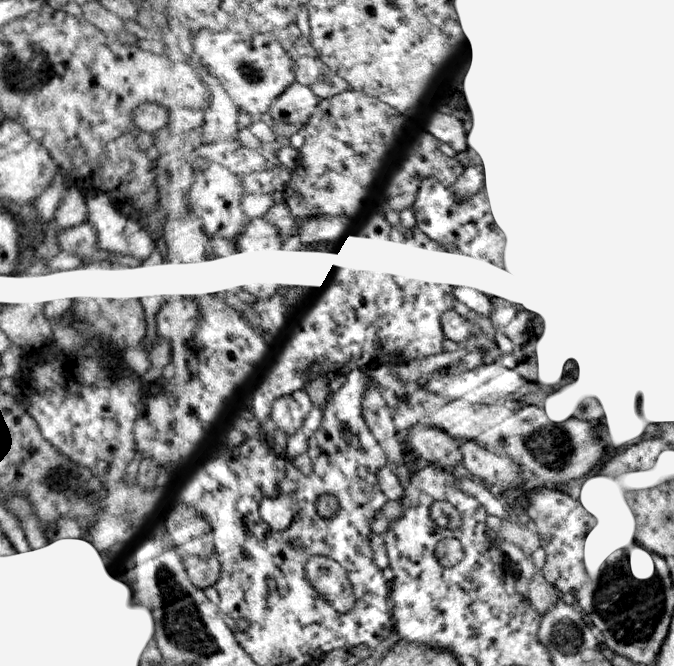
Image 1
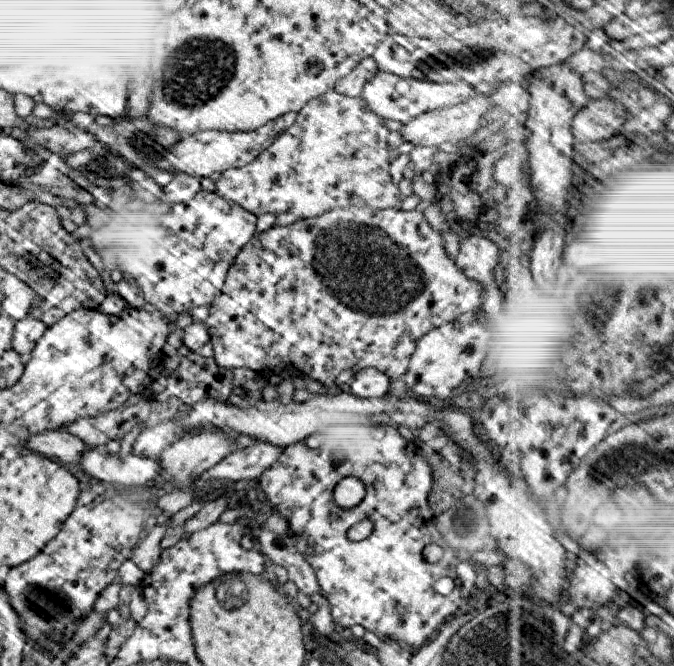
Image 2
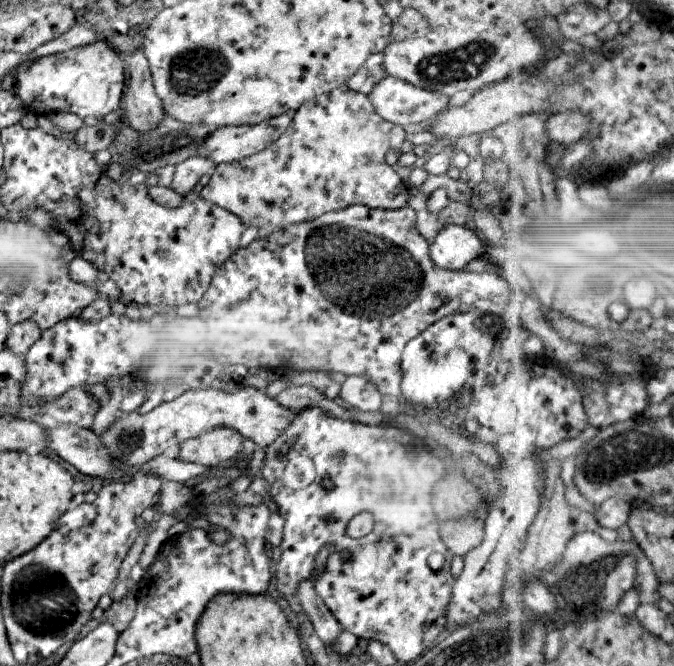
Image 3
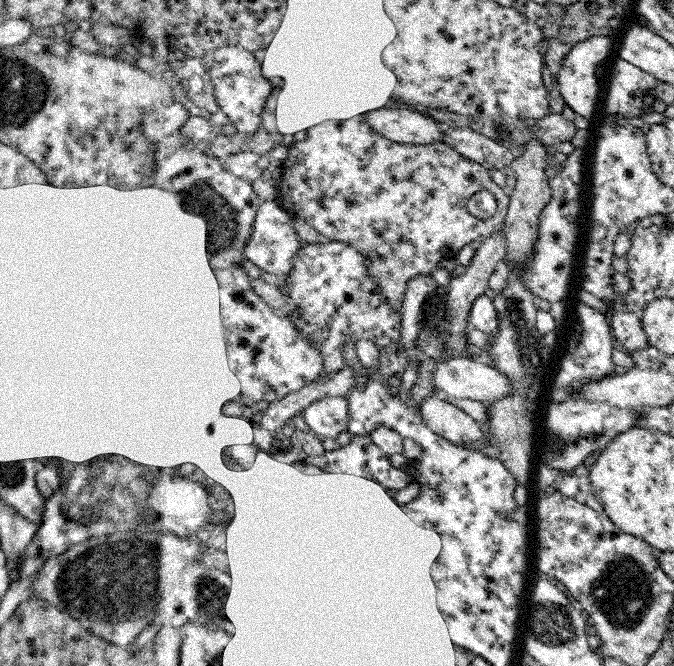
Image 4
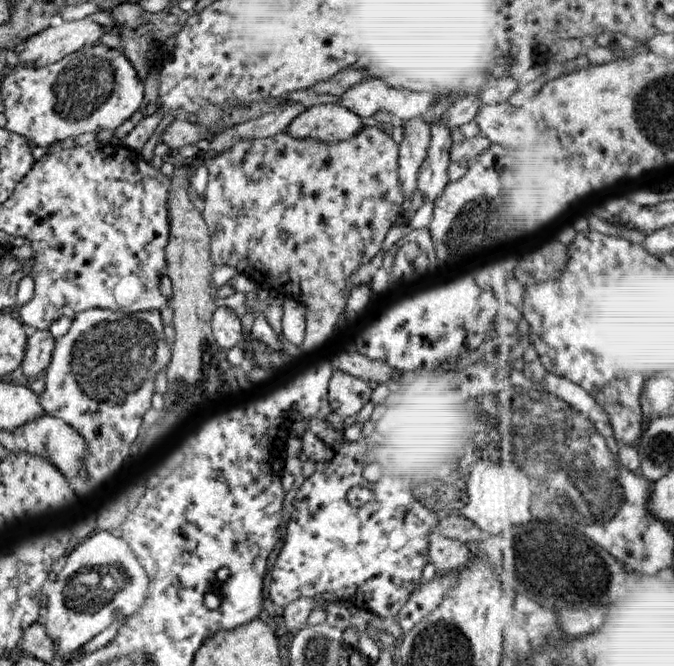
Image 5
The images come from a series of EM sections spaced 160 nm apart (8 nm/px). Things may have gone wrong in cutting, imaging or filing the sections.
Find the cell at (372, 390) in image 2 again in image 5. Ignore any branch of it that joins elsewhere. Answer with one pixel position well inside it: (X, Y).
(347, 395)

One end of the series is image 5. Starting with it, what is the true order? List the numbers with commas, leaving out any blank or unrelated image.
5, 4, 1, 3, 2

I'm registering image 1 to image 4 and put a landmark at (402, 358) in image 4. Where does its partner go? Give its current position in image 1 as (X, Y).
(365, 359)

